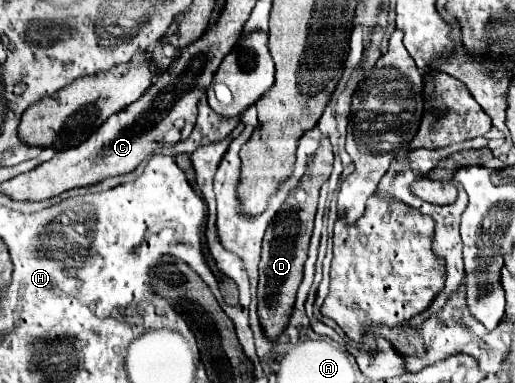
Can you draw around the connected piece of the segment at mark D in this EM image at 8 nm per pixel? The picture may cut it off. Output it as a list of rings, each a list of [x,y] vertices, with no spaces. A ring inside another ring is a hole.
[[[323,139],[323,149],[319,151],[321,157],[319,157],[319,153],[315,155],[315,159],[309,165],[309,171],[303,175],[299,187],[293,191],[289,201],[283,205],[283,209],[273,219],[275,237],[271,239],[271,227],[269,227],[269,231],[265,233],[265,239],[263,239],[263,255],[261,255],[261,263],[259,263],[257,313],[259,313],[261,329],[267,333],[265,337],[269,337],[269,339],[277,339],[283,333],[283,329],[287,327],[293,305],[295,305],[295,293],[297,293],[301,277],[303,277],[303,265],[305,265],[305,257],[307,257],[307,249],[309,249],[309,237],[313,231],[319,189],[329,179],[331,169],[333,169],[333,151],[331,151],[329,139]],[[323,149],[325,149],[325,163],[319,163],[319,161],[323,161]]]

